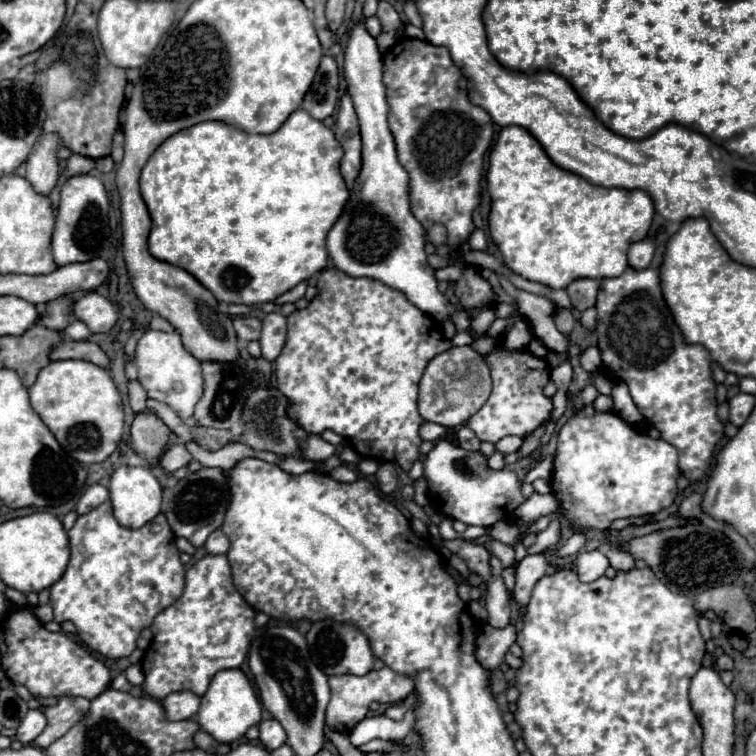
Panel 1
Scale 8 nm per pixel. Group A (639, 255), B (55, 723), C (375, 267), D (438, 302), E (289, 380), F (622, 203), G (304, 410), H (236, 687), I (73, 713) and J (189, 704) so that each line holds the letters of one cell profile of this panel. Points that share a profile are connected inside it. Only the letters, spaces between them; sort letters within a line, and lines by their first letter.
A
B I
C D
E G
F
H
J

